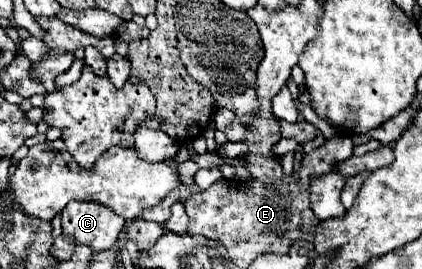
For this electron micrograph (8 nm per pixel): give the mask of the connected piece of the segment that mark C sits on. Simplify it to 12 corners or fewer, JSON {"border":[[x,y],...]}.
{"border":[[73,201],[61,211],[63,235],[105,251],[125,219],[99,203]]}

